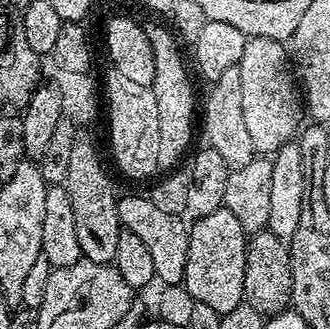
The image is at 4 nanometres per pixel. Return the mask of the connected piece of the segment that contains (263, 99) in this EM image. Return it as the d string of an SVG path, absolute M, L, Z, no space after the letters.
M273 37L248 38L240 60L242 111L256 153L272 155L289 144L297 134L304 116L304 103L296 82L287 46Z

